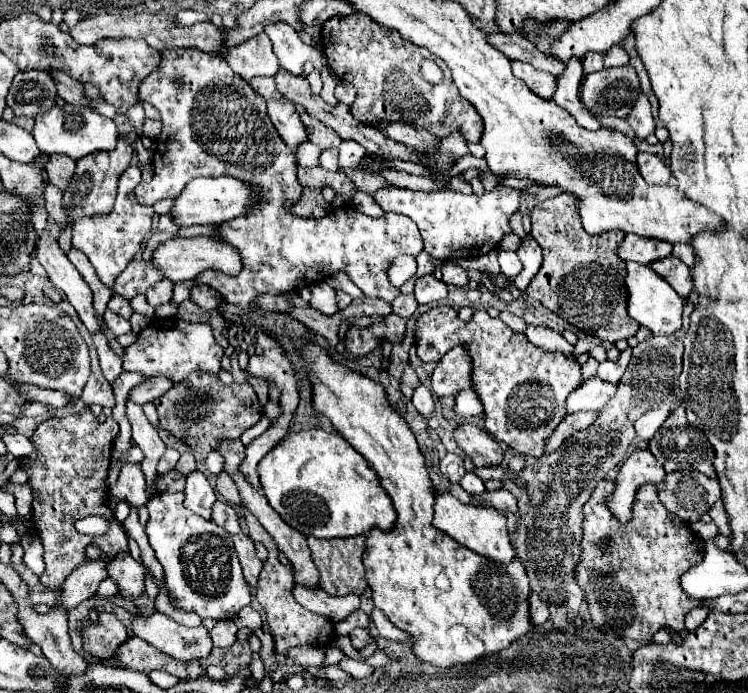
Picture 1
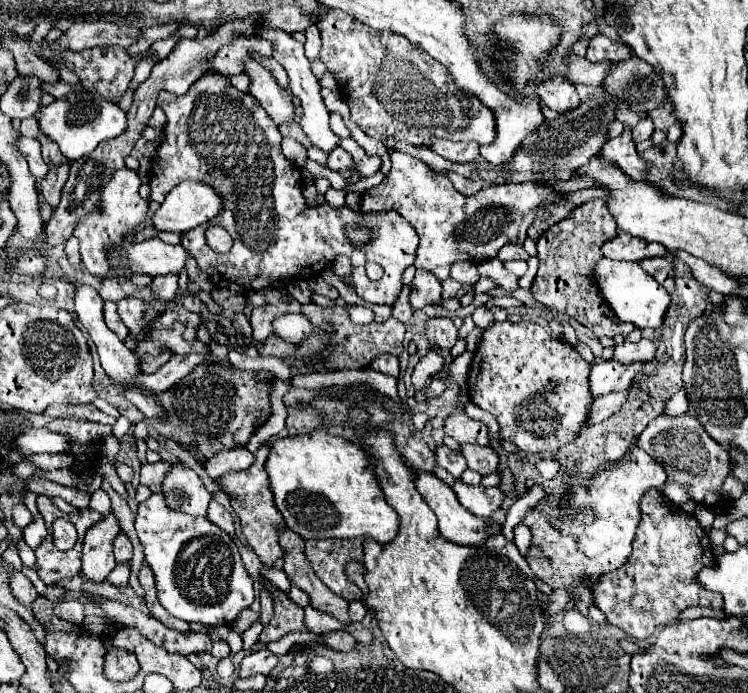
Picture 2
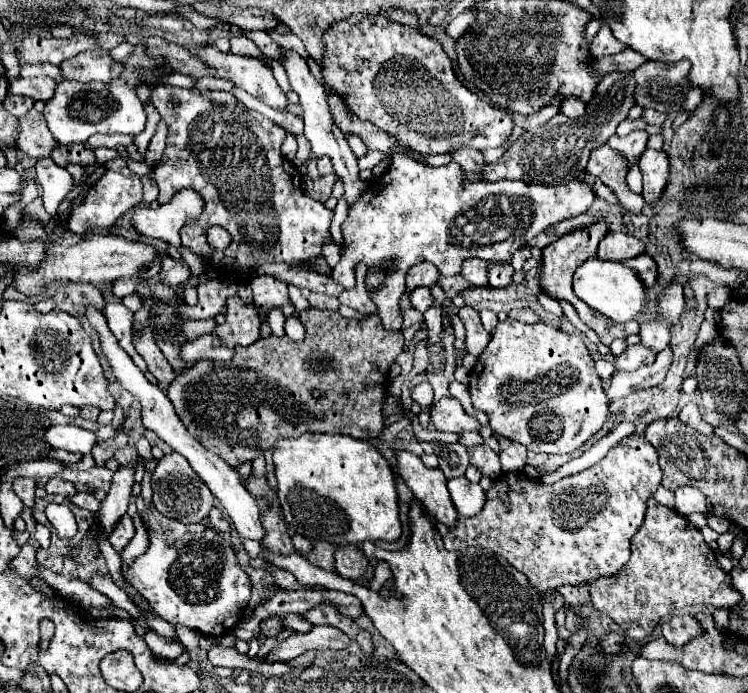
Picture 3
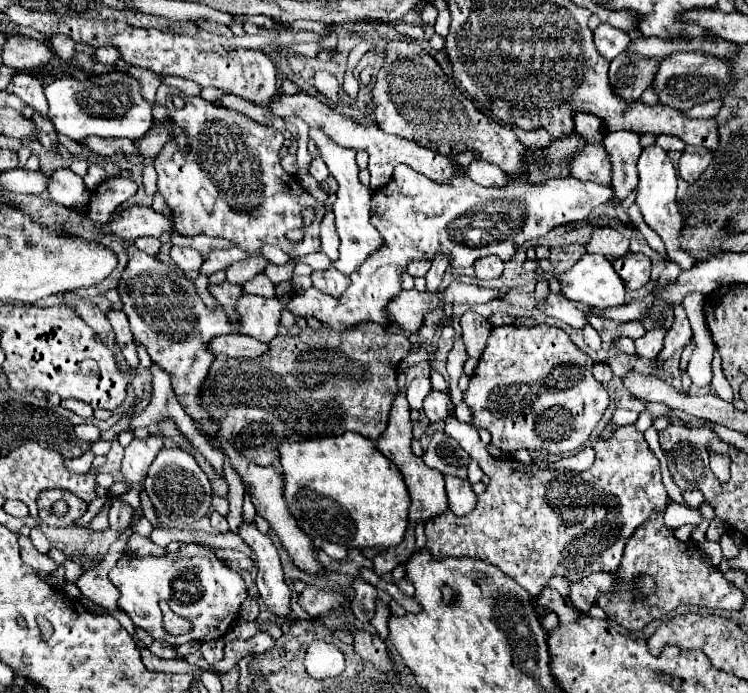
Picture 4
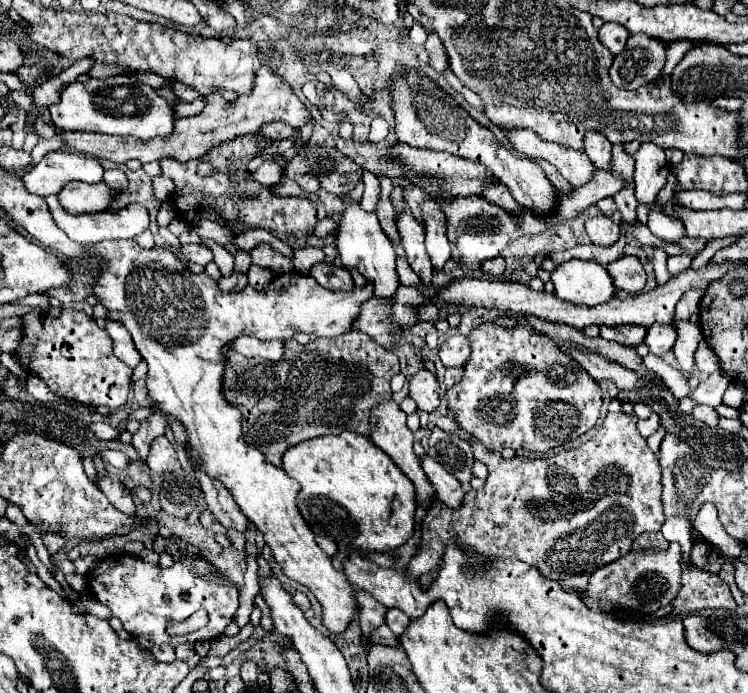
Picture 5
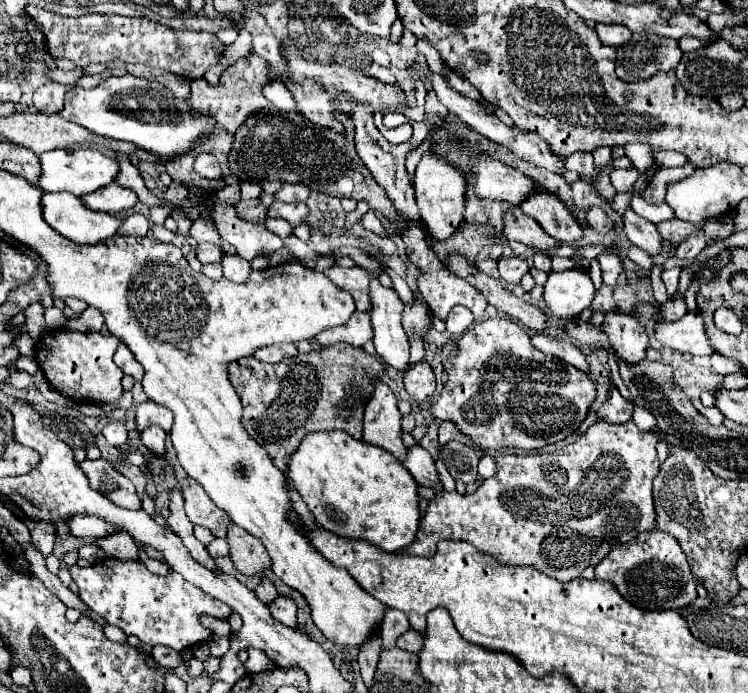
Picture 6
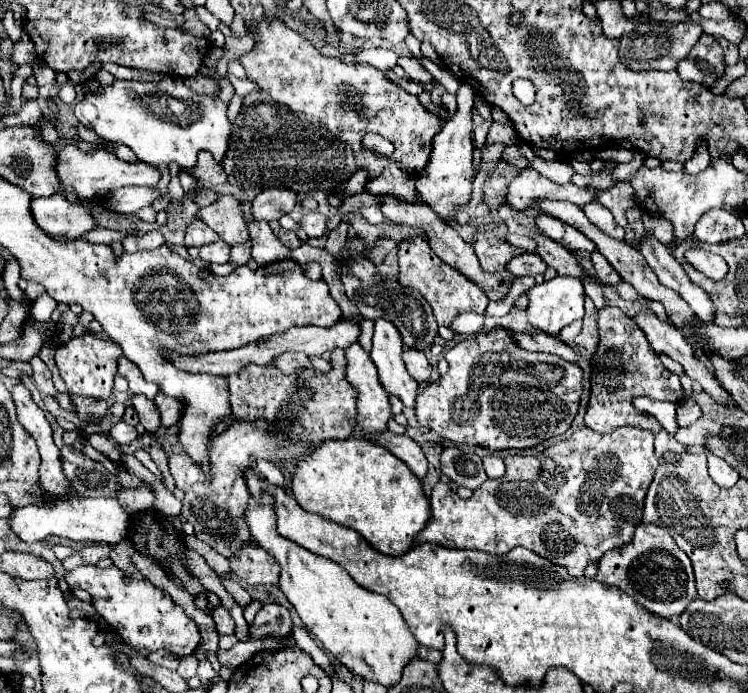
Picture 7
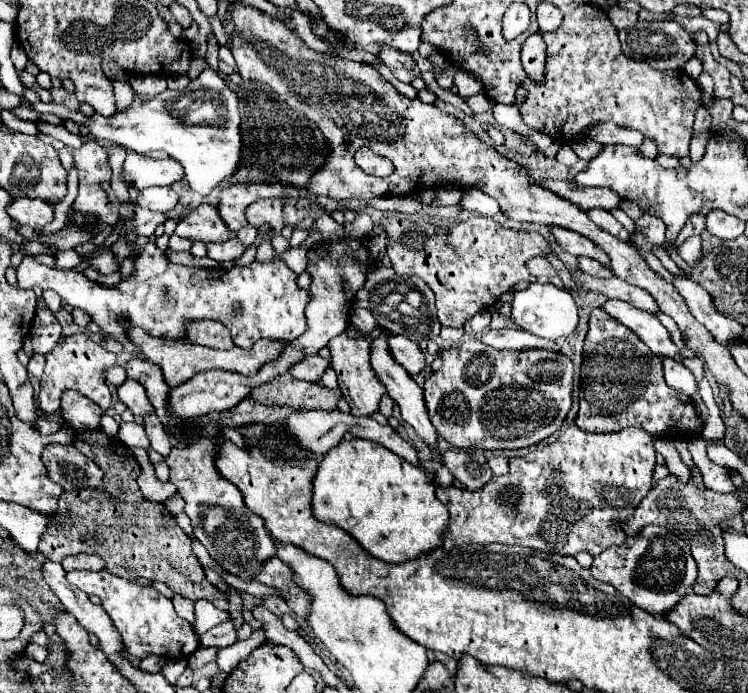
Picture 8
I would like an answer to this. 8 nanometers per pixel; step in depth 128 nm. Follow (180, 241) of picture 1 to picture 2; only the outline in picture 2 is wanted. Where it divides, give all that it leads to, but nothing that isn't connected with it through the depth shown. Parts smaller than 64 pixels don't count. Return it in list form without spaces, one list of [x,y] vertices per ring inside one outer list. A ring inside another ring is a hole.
[[[160,238],[146,240],[142,244],[124,244],[120,250],[110,252],[114,268],[128,266],[132,272],[144,272],[148,276],[180,274],[184,270],[190,252],[182,244],[166,244]]]

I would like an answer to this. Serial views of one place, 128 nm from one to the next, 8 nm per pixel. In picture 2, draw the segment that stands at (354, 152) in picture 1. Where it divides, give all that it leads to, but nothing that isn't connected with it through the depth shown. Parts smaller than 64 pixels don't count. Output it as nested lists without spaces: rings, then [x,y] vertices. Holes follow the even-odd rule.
[[[336,148],[330,152],[330,158],[328,158],[328,164],[326,164],[330,170],[348,170],[348,168],[354,168],[354,160],[352,156],[344,150],[344,148]]]

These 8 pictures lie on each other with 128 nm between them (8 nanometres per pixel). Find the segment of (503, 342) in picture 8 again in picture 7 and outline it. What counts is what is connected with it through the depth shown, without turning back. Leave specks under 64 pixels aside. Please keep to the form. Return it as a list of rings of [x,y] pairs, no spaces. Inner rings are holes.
[[[522,332],[522,334],[516,334],[516,340],[520,342],[520,346],[524,346],[526,350],[532,350],[532,352],[548,352],[548,354],[556,354],[564,360],[570,360],[570,362],[578,362],[578,356],[576,352],[564,344],[562,340],[554,338],[554,336],[548,336],[544,332],[536,332],[536,334],[528,334],[528,332]]]

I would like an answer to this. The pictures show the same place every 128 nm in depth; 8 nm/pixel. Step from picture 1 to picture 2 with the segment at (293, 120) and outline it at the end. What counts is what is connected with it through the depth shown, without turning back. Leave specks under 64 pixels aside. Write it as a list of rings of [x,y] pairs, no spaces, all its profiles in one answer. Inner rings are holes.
[[[246,62],[246,72],[250,76],[250,94],[262,104],[268,116],[280,126],[294,120],[294,106],[290,92],[282,90],[272,74],[258,62]]]

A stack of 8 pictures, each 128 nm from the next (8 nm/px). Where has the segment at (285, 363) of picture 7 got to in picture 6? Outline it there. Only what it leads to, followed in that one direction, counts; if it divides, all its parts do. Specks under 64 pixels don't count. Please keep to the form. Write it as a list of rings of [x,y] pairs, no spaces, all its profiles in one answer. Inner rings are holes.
[[[272,344],[272,346],[264,346],[260,350],[256,350],[256,358],[262,360],[262,362],[270,362],[270,364],[276,364],[276,362],[282,362],[284,358],[290,358],[290,356],[296,356],[298,348],[296,344]]]

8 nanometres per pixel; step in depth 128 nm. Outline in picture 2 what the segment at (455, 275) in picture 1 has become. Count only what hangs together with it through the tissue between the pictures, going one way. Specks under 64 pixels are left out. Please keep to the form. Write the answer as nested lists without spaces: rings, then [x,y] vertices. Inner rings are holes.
[[[454,262],[452,270],[450,270],[450,278],[454,278],[460,284],[474,286],[480,276],[478,276],[478,270],[476,270],[474,262]]]

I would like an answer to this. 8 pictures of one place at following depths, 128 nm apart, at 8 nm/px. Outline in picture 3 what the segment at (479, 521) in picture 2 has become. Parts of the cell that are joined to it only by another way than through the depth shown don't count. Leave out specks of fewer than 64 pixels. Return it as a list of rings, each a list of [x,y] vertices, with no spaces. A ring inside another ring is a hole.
[[[396,452],[398,456],[398,472],[404,478],[406,486],[412,490],[414,498],[422,502],[422,506],[438,518],[440,524],[452,528],[458,522],[456,506],[450,500],[446,478],[440,468],[426,468],[418,456],[410,452]]]

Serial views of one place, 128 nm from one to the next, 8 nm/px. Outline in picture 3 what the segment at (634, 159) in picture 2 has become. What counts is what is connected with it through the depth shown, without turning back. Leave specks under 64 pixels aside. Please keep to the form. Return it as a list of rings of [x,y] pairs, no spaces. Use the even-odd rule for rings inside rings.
[[[608,144],[592,150],[586,172],[600,178],[606,186],[614,190],[618,200],[632,212],[640,214],[642,212],[642,198],[634,192],[628,190],[626,186],[626,174],[628,174],[628,158],[624,154],[612,150]]]

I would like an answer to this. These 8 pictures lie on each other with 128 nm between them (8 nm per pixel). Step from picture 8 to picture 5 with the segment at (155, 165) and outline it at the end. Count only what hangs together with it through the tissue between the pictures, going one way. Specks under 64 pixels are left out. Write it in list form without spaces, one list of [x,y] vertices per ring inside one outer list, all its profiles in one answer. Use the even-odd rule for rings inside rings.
[[[56,150],[46,154],[30,172],[24,174],[22,182],[30,194],[50,196],[58,194],[70,180],[88,184],[102,182],[104,168],[96,158],[84,158],[70,150]]]

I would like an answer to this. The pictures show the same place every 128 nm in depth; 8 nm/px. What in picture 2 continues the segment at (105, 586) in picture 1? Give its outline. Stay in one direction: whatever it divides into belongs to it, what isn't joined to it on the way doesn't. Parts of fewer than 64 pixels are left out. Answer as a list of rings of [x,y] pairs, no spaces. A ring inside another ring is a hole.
[[[116,566],[112,572],[110,572],[110,576],[108,576],[108,582],[112,584],[112,586],[124,586],[124,584],[128,584],[128,576],[130,576],[130,570],[128,570],[128,566]]]

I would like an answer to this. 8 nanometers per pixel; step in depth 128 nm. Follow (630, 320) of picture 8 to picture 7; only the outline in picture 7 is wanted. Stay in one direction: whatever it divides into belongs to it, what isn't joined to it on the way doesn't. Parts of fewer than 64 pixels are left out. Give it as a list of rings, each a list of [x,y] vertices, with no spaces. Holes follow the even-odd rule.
[[[640,314],[636,318],[636,324],[646,334],[646,338],[648,338],[654,352],[664,352],[672,360],[680,362],[684,366],[686,374],[690,378],[694,378],[696,382],[700,382],[700,386],[704,388],[706,394],[710,394],[716,402],[720,402],[724,406],[732,406],[732,396],[724,388],[720,388],[720,382],[696,358],[694,348],[684,340],[682,332],[676,326],[658,320],[654,314]]]

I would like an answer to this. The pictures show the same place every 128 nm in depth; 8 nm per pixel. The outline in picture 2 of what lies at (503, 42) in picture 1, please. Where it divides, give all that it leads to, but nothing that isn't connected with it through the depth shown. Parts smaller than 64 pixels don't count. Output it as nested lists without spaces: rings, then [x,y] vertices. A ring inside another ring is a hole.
[[[568,56],[566,58],[566,72],[564,78],[572,84],[588,84],[588,86],[600,86],[600,80],[604,80],[604,72],[608,70],[610,62],[592,64],[586,58],[580,56]]]

